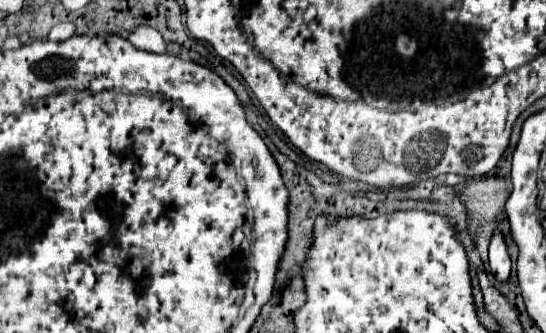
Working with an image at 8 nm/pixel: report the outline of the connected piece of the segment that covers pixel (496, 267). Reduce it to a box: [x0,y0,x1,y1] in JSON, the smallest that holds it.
[489,231,511,281]

